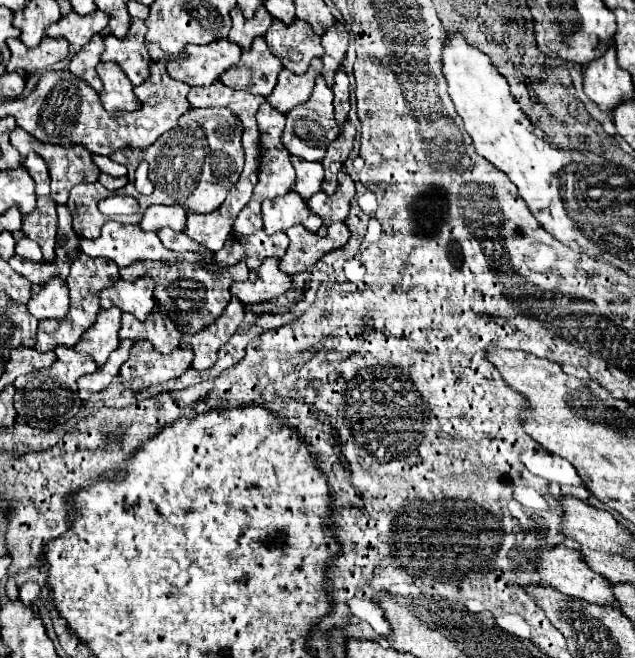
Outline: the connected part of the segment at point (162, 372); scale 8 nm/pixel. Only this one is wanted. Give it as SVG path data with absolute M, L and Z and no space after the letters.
M147 342L147 352L133 346L129 360L121 368L123 384L131 388L147 388L167 382L183 374L193 359L194 352L191 349L177 348L169 356L163 356L153 350L151 342Z

